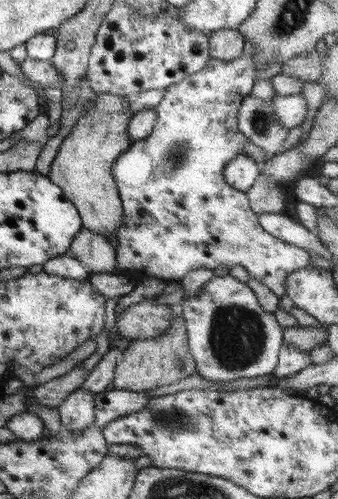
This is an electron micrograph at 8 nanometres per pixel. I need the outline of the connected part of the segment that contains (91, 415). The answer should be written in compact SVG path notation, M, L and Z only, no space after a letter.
M83 387L77 388L59 404L58 411L65 432L79 433L95 425L95 393Z

